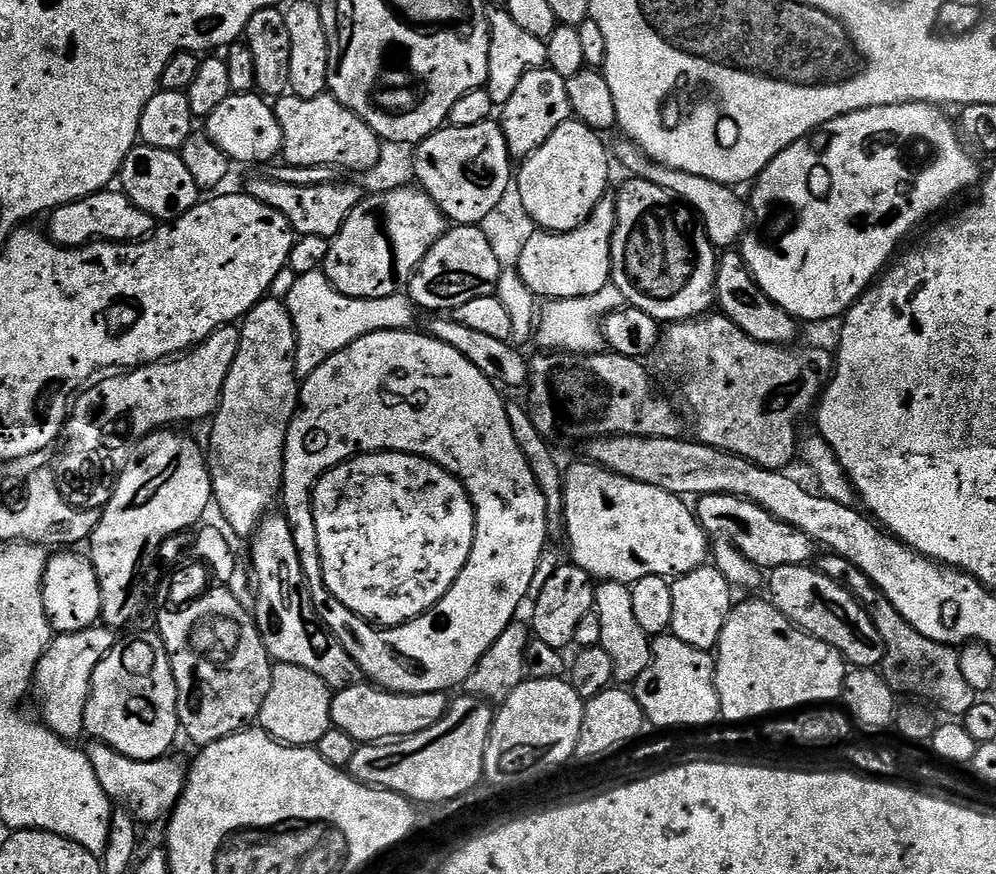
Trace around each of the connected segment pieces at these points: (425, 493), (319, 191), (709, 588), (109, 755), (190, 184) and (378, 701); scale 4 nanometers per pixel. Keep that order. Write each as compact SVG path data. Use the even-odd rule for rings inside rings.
M369 452L336 465L329 472L325 472L312 489L312 509L314 530L318 530L318 554L322 562L325 588L330 594L334 594L334 598L338 598L338 602L342 602L342 606L346 606L346 610L381 628L396 628L399 624L416 620L448 593L470 558L478 527L476 512L472 509L472 499L468 497L468 492L459 478L449 474L445 468L439 468L433 460L425 460L423 456L411 456L409 452Z
M265 178L265 180L250 181L246 192L258 202L281 212L292 223L292 231L300 236L329 238L340 233L340 227L346 222L354 206L358 206L362 199L362 192L359 192L354 185L343 184L343 182L318 186L294 186Z
M705 566L690 570L690 574L677 576L671 581L674 596L671 635L676 636L686 646L694 646L703 652L712 652L720 643L720 635L734 607L734 589L715 566Z
M99 742L89 745L86 751L90 766L94 766L94 774L98 774L98 782L102 790L106 790L109 800L121 809L131 812L137 821L145 820L148 824L154 823L155 820L167 821L184 792L184 783L188 780L186 764L180 760L172 760L173 758L135 760Z
M145 143L132 148L124 159L118 184L134 206L146 210L146 214L153 216L157 222L177 220L202 200L202 189L194 182L190 170L186 170L186 162L182 162L179 151L158 150Z
M371 682L351 684L349 688L341 688L332 698L332 727L346 730L350 738L356 740L357 745L378 744L403 740L406 736L413 736L422 730L430 730L434 722L438 722L448 712L450 696L448 692L427 692L426 694L410 694L409 692L390 692Z

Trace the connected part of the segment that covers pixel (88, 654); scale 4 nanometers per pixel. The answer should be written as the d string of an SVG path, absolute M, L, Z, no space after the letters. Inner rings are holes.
M93 626L77 632L57 635L36 667L34 696L40 699L42 723L69 742L85 735L84 715L92 689L92 675L100 660L116 644L117 633L107 626Z

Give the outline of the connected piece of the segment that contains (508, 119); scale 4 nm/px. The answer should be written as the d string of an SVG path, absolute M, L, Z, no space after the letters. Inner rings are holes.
M547 66L535 68L518 82L518 90L510 94L510 98L502 105L501 114L498 116L500 129L504 132L508 152L513 158L523 158L534 154L562 122L573 119L570 97L566 94L566 79L560 76L553 68Z

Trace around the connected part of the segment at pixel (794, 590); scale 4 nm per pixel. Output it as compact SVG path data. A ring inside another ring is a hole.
M808 564L778 566L771 569L767 577L766 592L769 592L767 595L770 603L791 624L834 646L834 650L841 652L852 668L876 668L883 662L884 643L880 641L880 635L876 633L872 620L860 607L855 596L837 580L826 578Z

